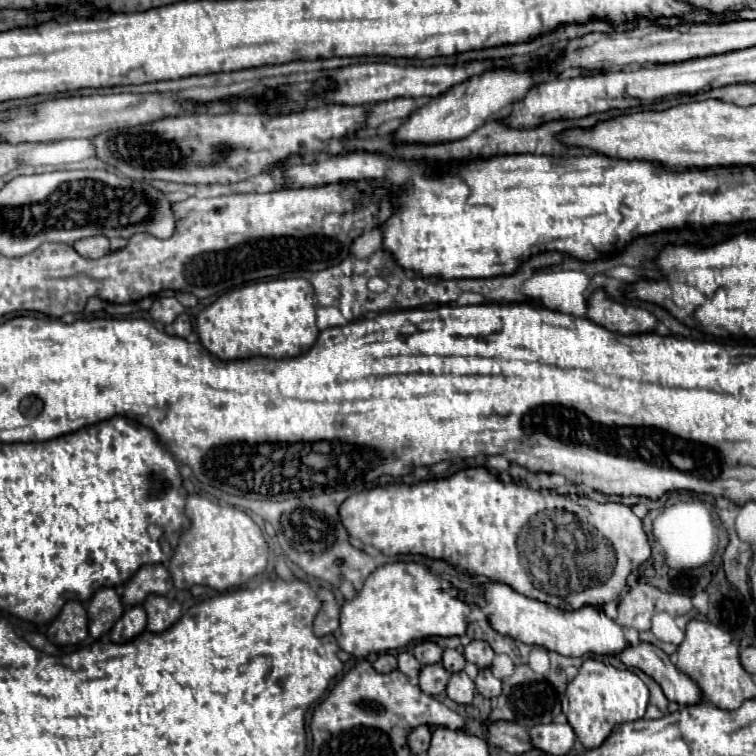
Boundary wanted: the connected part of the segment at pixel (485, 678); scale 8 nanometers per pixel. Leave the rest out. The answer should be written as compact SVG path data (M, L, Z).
M484 667L478 671L478 677L474 679L476 683L476 689L480 695L484 695L486 699L492 699L492 697L498 697L500 691L502 691L502 685L500 685L500 679L496 679L490 671L490 667Z

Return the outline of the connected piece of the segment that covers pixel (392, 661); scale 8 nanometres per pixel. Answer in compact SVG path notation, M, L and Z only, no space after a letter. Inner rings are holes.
M384 653L384 655L378 655L378 659L374 661L374 669L378 673L390 673L396 669L396 655L392 653Z

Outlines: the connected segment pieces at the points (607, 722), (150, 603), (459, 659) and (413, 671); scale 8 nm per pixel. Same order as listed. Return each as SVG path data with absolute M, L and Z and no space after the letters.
M588 657L582 663L578 675L568 683L563 704L566 707L562 707L562 711L572 729L576 731L578 741L586 749L596 749L610 735L614 725L644 717L648 705L648 687L636 673L628 669L616 669L612 665L604 665L602 661Z
M148 595L148 599L144 601L144 609L148 613L146 629L152 633L166 631L180 617L180 603L162 595Z
M446 649L444 657L442 657L442 665L444 665L444 669L448 673L458 673L458 671L464 669L466 659L464 659L462 651L458 651L458 649Z
M402 651L402 653L398 655L398 669L410 679L412 685L418 685L418 673L420 673L422 665L420 665L420 661L418 661L412 653Z

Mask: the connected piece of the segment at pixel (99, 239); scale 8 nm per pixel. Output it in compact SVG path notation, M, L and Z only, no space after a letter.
M96 235L92 239L78 239L74 243L74 249L88 259L98 259L104 257L110 251L110 241L104 239L104 235Z

